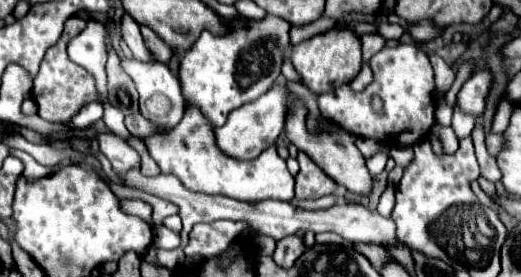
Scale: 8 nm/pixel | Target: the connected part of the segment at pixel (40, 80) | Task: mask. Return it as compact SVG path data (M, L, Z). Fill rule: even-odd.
M71 17L67 19L65 23L65 29L63 29L63 35L59 37L59 41L47 49L45 57L43 57L43 63L39 67L39 73L33 81L33 91L31 91L31 97L35 99L37 107L39 107L39 117L47 119L47 121L53 121L53 123L63 123L63 121L69 121L73 115L77 115L77 111L87 105L89 101L95 101L99 99L97 91L95 91L95 81L93 77L79 65L75 65L69 57L67 57L67 43L79 35L83 29L85 29L87 21L81 19L81 17Z

